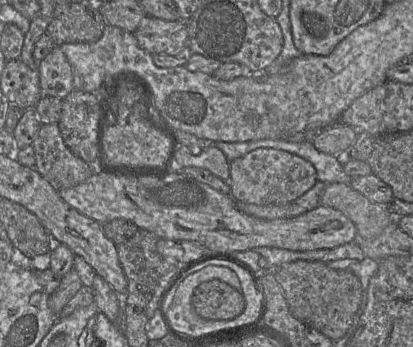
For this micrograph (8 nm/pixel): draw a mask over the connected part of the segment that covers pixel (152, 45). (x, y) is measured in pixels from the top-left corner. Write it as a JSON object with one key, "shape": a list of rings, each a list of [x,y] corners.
{"shape":[[[147,16],[133,32],[139,46],[152,55],[187,53],[188,22]]]}

